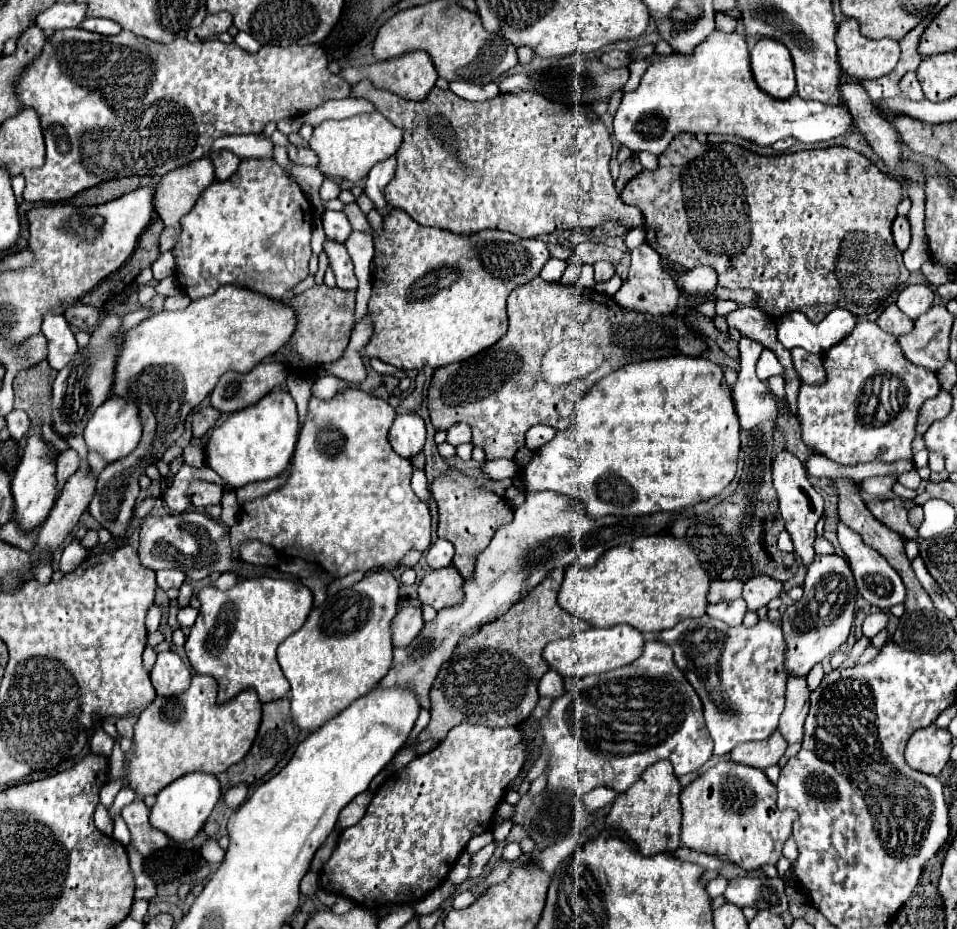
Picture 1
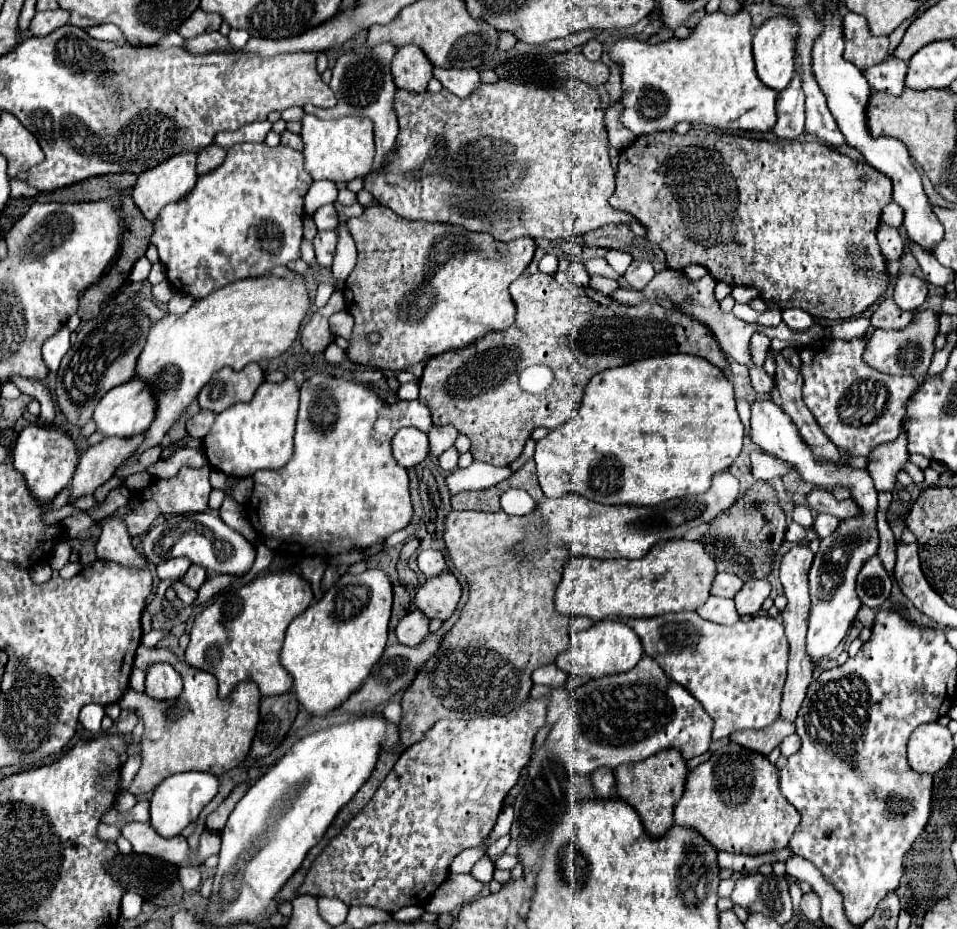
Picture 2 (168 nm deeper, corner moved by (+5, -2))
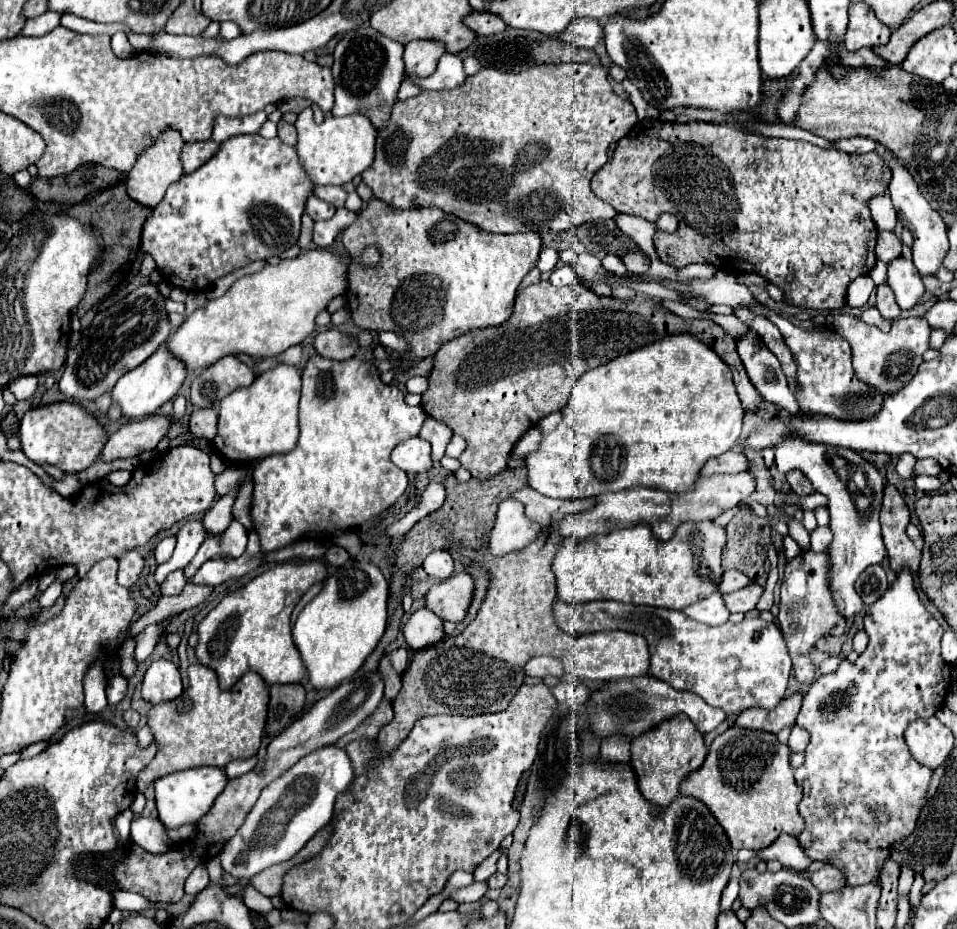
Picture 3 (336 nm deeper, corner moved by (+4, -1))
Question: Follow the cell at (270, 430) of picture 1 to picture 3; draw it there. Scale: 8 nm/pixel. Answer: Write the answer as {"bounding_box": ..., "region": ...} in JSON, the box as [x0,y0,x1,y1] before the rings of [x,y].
{"bounding_box":[214,364,300,466],"region":[[[280,364],[260,374],[250,388],[238,388],[220,402],[218,434],[214,436],[214,454],[230,466],[250,466],[254,460],[286,454],[298,440],[298,400],[300,400],[300,370]]]}

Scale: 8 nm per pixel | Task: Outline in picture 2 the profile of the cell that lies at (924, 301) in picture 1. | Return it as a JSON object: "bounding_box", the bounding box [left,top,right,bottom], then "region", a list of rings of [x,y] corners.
{"bounding_box":[893,273,927,311],"region":[[[901,273],[895,281],[893,289],[893,299],[895,303],[905,309],[905,311],[915,311],[917,307],[923,305],[927,297],[927,283],[915,275]]]}

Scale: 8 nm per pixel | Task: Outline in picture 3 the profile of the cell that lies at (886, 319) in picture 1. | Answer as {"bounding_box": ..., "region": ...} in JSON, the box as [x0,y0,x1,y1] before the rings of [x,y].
{"bounding_box":[876,286,902,320],"region":[[[878,286],[876,290],[878,290],[878,294],[876,294],[876,308],[878,308],[878,312],[886,320],[896,320],[902,310],[898,308],[898,304],[894,300],[892,288],[890,286]]]}

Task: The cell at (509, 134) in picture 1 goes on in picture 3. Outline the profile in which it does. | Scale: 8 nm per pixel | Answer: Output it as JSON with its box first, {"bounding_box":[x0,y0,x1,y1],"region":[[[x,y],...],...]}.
{"bounding_box":[362,64,638,232],"region":[[[558,64],[526,72],[482,68],[456,90],[418,94],[394,104],[390,128],[378,132],[376,160],[362,174],[374,196],[394,208],[436,206],[486,232],[564,232],[590,220],[614,218],[616,210],[594,196],[590,182],[608,162],[610,144],[622,140],[638,122],[630,100],[614,94],[604,66]]]}

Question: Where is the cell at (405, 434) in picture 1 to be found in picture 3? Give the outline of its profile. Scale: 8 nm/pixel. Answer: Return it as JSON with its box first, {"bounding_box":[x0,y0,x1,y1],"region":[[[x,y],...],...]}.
{"bounding_box":[392,436,432,474],"region":[[[412,436],[404,442],[400,442],[392,450],[392,462],[402,468],[408,474],[418,474],[418,472],[428,472],[432,466],[430,460],[430,442],[426,442],[420,436]]]}

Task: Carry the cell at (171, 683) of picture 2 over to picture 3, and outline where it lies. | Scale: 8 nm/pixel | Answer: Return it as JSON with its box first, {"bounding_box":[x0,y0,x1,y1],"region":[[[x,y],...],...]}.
{"bounding_box":[142,660,182,704],"region":[[[156,660],[144,674],[142,698],[150,704],[172,700],[182,694],[180,670],[170,660]]]}

